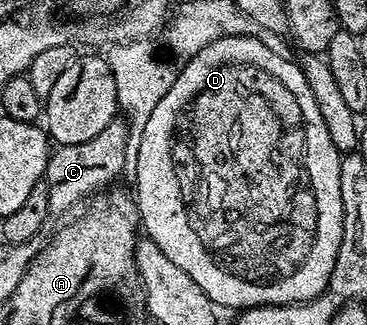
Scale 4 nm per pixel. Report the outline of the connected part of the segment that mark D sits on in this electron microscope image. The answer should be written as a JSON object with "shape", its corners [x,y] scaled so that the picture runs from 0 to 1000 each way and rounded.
{"shape":[[[670,108],[662,114],[608,114],[597,126],[580,126],[575,138],[564,138],[553,151],[542,151],[542,163],[531,163],[531,175],[512,182],[493,222],[477,237],[466,274],[455,274],[455,286],[444,286],[444,311],[433,311],[433,323],[422,323],[411,360],[401,360],[401,397],[390,397],[390,422],[379,434],[379,495],[368,517],[368,535],[373,535],[368,609],[373,652],[384,658],[381,695],[390,702],[392,720],[417,735],[422,754],[433,754],[433,766],[444,766],[444,778],[455,778],[455,791],[466,791],[466,803],[477,803],[477,815],[488,815],[488,828],[499,828],[499,840],[510,840],[510,852],[520,852],[520,865],[531,865],[531,877],[542,877],[542,889],[553,889],[553,902],[564,902],[569,923],[594,948],[782,945],[796,932],[834,932],[886,898],[886,883],[896,874],[902,852],[902,828],[913,828],[913,791],[924,791],[924,742],[935,729],[935,594],[924,594],[929,483],[932,468],[913,458],[902,422],[891,412],[891,385],[880,385],[869,323],[858,323],[858,295],[847,286],[847,262],[837,262],[837,237],[826,237],[817,203],[801,185],[796,194],[787,175],[777,169],[738,163],[738,151],[728,151],[728,138],[717,138],[717,126],[703,120],[687,120]]]}

